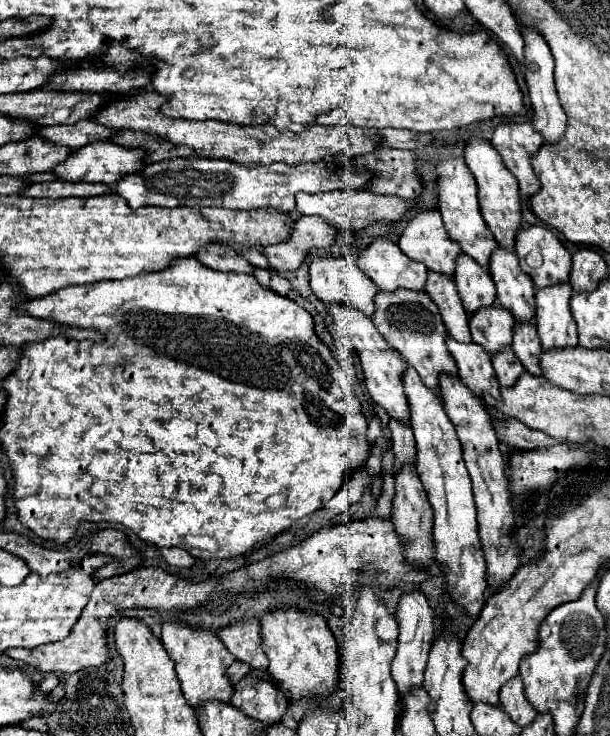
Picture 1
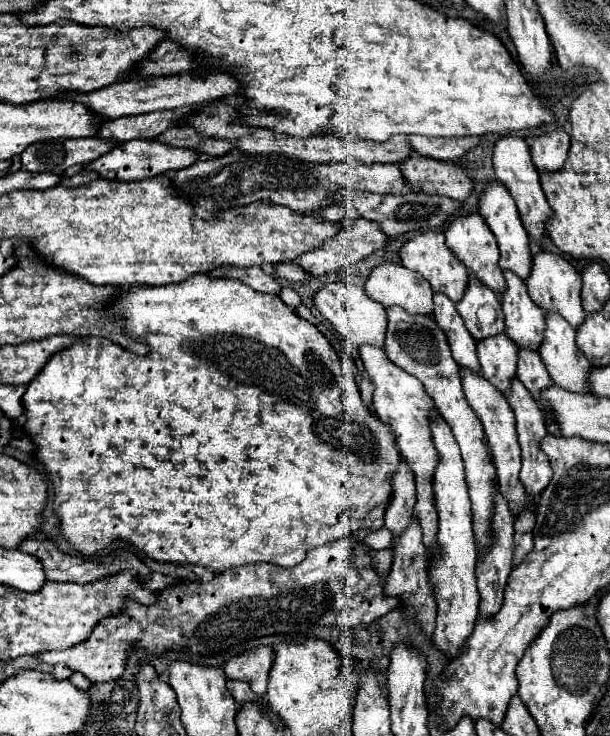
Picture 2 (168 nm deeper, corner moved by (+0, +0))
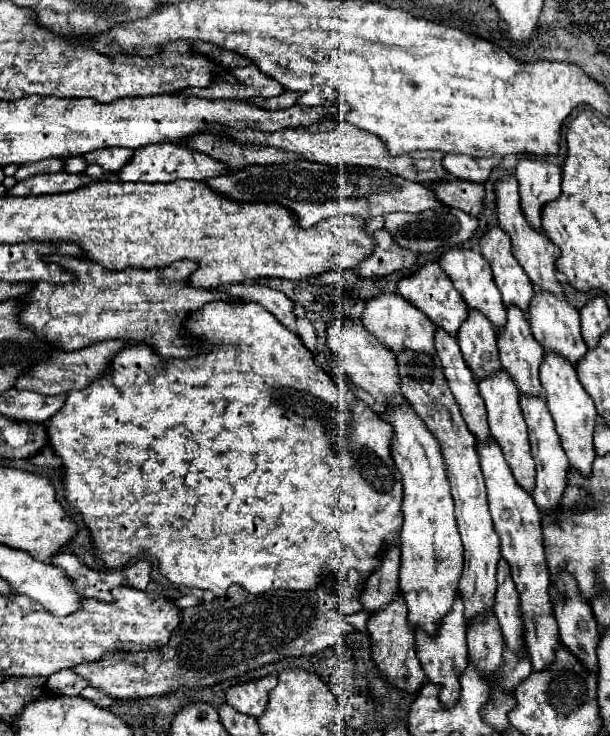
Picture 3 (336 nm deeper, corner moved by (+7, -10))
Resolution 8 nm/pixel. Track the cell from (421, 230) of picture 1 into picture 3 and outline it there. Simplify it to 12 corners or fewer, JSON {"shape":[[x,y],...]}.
{"shape":[[438,262],[398,280],[436,326],[456,336],[468,306]]}

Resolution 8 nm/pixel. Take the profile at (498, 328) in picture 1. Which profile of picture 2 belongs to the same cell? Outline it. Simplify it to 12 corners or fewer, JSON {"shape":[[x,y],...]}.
{"shape":[[505,334],[481,340],[481,374],[501,392],[517,370],[513,340]]}

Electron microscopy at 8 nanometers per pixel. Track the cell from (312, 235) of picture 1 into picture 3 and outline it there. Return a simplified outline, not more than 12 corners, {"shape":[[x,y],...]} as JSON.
{"shape":[[376,230],[372,254],[356,266],[360,280],[408,268],[414,252]]}

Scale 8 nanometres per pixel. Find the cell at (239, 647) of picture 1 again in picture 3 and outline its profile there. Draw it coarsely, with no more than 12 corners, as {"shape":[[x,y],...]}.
{"shape":[[276,674],[236,684],[226,702],[258,718],[266,710]]}

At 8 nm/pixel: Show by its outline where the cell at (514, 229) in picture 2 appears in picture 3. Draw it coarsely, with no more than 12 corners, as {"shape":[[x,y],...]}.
{"shape":[[500,226],[480,238],[504,304],[526,312],[534,288]]}

